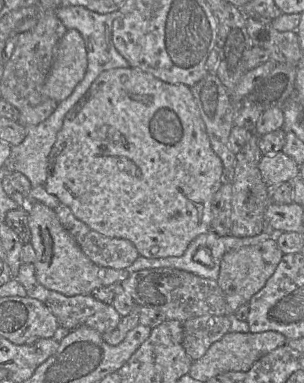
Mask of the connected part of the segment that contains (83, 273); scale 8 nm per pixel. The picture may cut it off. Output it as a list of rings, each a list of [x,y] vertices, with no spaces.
[[[31,204],[28,225],[31,232],[30,244],[35,251],[35,276],[45,288],[65,296],[90,295],[94,289],[113,287],[128,275],[125,269],[117,270],[94,264],[62,226],[54,210],[44,204]]]

